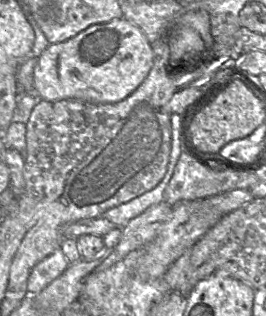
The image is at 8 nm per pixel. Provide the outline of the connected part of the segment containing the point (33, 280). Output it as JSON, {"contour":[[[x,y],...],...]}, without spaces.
{"contour":[[[61,246],[36,264],[27,281],[28,294],[35,295],[58,278],[69,266]]]}

